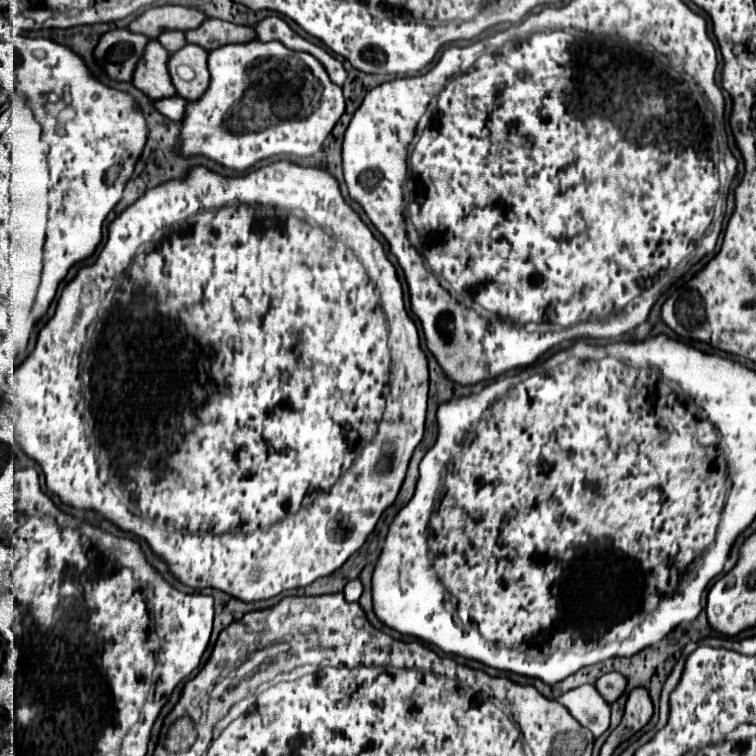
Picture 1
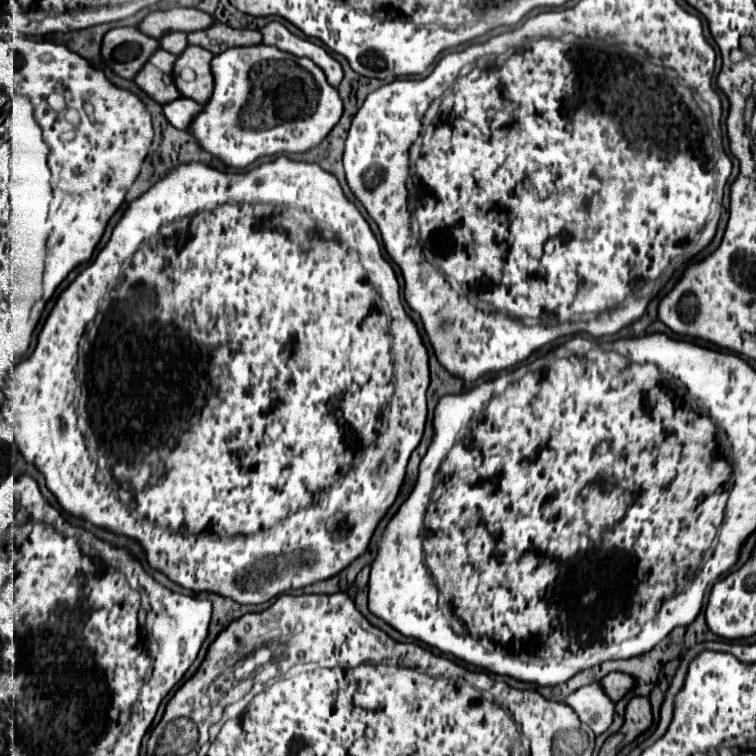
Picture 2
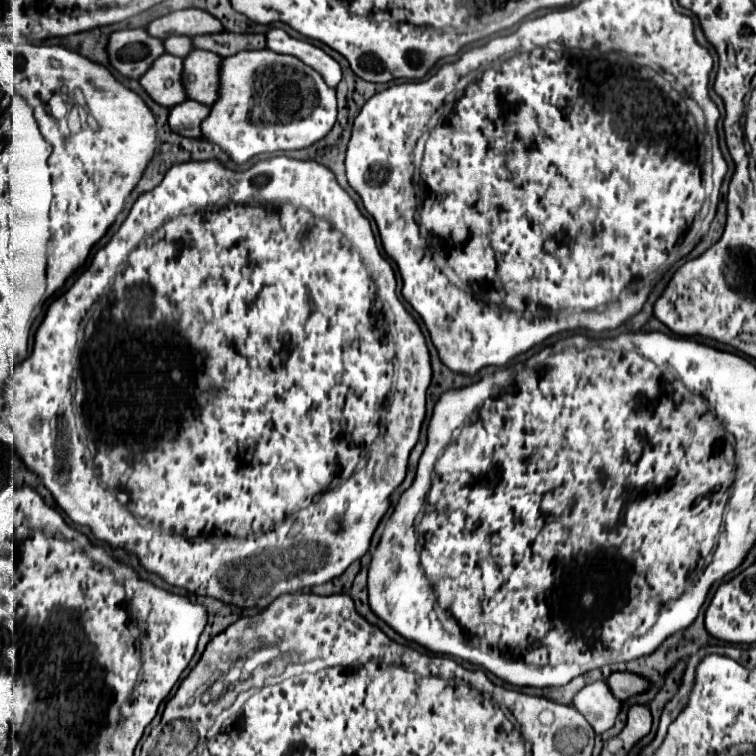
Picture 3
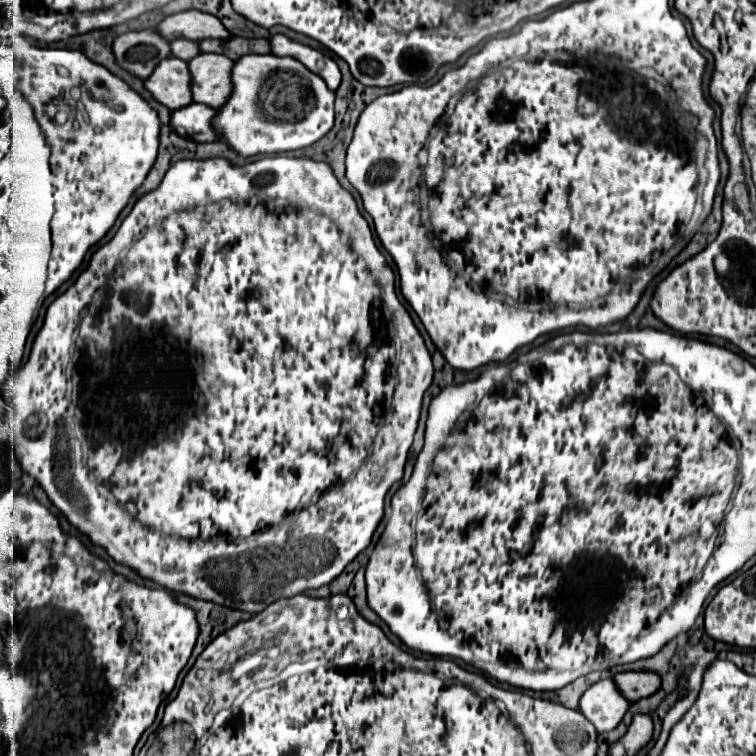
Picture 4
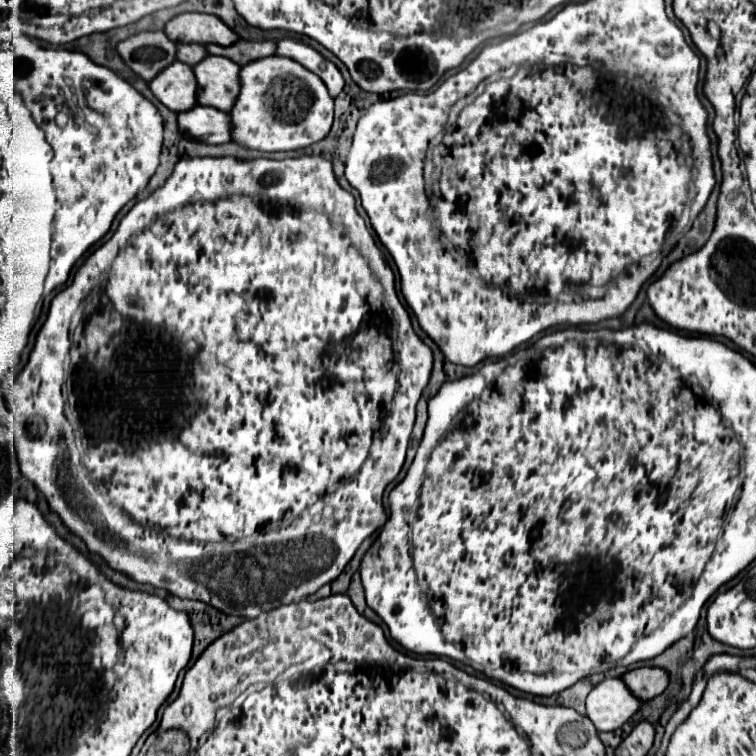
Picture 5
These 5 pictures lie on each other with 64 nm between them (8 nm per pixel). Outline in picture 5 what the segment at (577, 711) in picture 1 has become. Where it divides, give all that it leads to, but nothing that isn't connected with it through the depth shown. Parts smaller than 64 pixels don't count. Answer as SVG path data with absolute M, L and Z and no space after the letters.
M606 678L592 688L586 698L586 716L594 722L598 732L618 730L636 710L640 702L620 678Z

